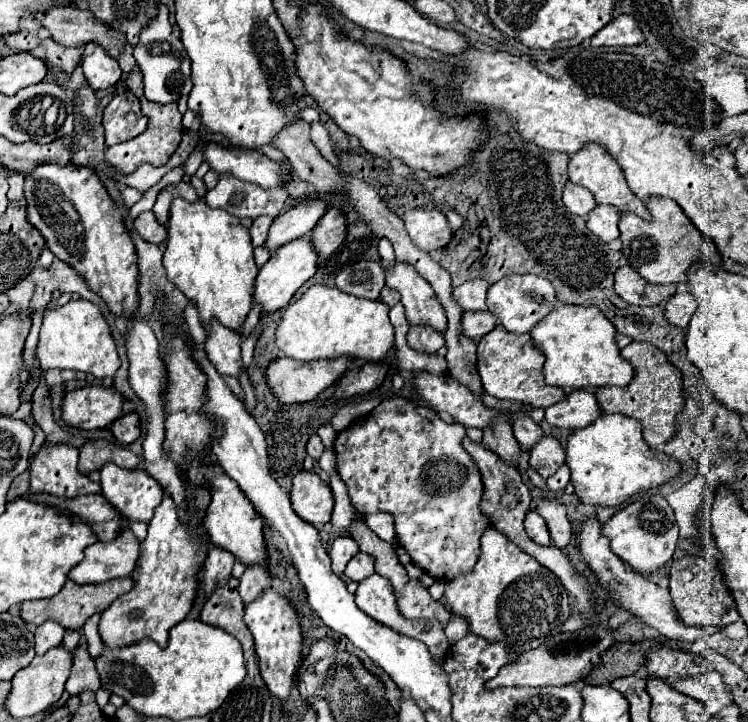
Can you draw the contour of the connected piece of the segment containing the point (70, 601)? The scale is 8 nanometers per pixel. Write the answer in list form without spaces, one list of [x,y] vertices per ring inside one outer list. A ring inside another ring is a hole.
[[[115,578],[111,582],[103,582],[103,584],[75,584],[73,580],[67,580],[67,584],[63,586],[63,590],[59,594],[55,594],[53,598],[47,600],[33,600],[33,602],[23,602],[21,604],[21,618],[27,624],[33,626],[41,626],[47,620],[59,622],[65,628],[71,630],[81,630],[81,626],[85,624],[85,620],[97,612],[103,612],[115,598],[119,598],[121,594],[129,592],[133,586],[131,578]]]

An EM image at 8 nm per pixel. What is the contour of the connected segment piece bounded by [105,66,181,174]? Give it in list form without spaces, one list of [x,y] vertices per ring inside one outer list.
[[[135,66],[127,80],[125,80],[125,86],[135,94],[139,96],[141,100],[141,108],[143,108],[143,114],[149,118],[149,124],[147,124],[147,130],[143,134],[139,134],[137,138],[129,140],[129,142],[121,142],[121,144],[115,144],[115,146],[109,146],[105,150],[105,160],[111,164],[111,166],[117,166],[123,174],[131,174],[135,172],[139,166],[143,164],[151,164],[151,166],[163,166],[169,156],[177,150],[179,142],[181,142],[181,112],[177,110],[177,104],[157,104],[157,102],[149,102],[145,96],[143,96],[143,78],[141,78],[141,72],[139,72],[139,66]]]

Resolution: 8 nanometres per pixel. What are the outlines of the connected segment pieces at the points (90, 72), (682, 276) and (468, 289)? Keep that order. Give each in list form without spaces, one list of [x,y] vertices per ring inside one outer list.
[[[97,46],[97,50],[91,56],[83,56],[81,68],[85,72],[85,80],[89,82],[89,86],[93,90],[109,88],[121,76],[121,68],[119,68],[117,60],[115,58],[107,58],[105,56],[105,48],[101,48],[101,46]]]
[[[651,196],[645,202],[647,210],[651,212],[651,220],[643,220],[631,212],[623,214],[619,218],[619,232],[623,242],[623,256],[629,260],[629,266],[633,266],[647,282],[651,284],[679,284],[687,282],[687,270],[695,260],[721,266],[721,256],[715,248],[715,244],[705,238],[695,224],[685,216],[685,212],[669,198]]]
[[[469,280],[467,284],[453,288],[453,300],[463,310],[487,310],[487,304],[485,304],[487,288],[489,288],[489,282],[485,280]]]

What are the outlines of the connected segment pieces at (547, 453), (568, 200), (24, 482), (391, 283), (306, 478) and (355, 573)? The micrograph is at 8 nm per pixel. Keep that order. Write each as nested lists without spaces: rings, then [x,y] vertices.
[[[545,436],[531,452],[529,464],[543,476],[553,476],[565,464],[565,450],[561,448],[559,440],[553,436]]]
[[[567,182],[563,188],[563,204],[571,214],[587,216],[595,208],[597,202],[587,188],[573,184],[573,182]]]
[[[23,472],[11,482],[11,488],[7,492],[7,502],[13,502],[15,498],[23,496],[27,490],[29,490],[29,472]]]
[[[395,260],[393,266],[385,266],[385,286],[401,294],[401,304],[405,306],[405,316],[409,324],[429,324],[439,332],[447,330],[447,316],[443,320],[443,306],[435,298],[431,284],[427,284],[427,280],[423,280],[413,266],[409,266],[407,262],[399,262],[399,260]]]
[[[299,470],[293,478],[291,506],[299,518],[317,526],[331,520],[333,494],[331,488],[319,478],[319,474],[309,470]]]
[[[357,552],[345,568],[345,576],[355,582],[363,580],[365,576],[371,576],[373,572],[375,572],[375,558],[371,558],[371,554],[367,552]]]

